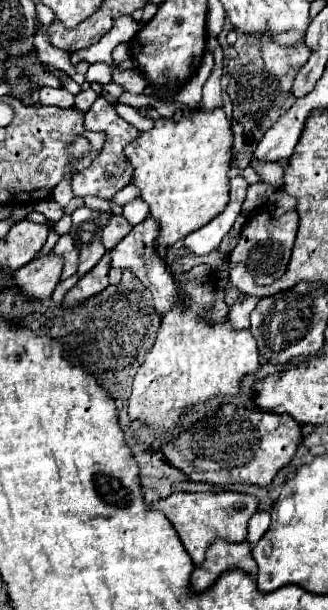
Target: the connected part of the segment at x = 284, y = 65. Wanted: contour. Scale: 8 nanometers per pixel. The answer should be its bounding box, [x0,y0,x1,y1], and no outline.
[261,34,309,78]

